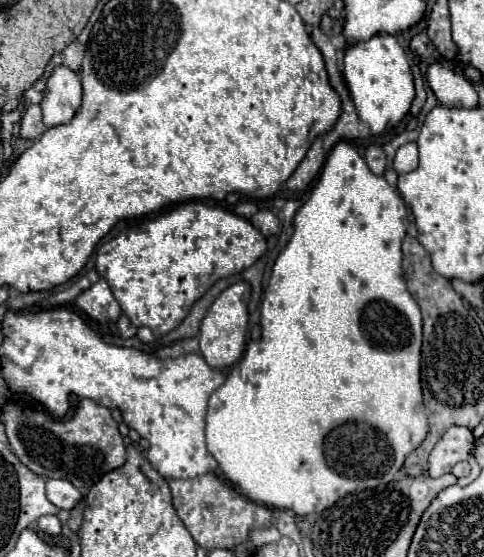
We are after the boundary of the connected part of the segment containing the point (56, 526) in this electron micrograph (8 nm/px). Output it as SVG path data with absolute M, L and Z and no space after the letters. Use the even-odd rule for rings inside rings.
M46 515L38 519L38 529L48 535L60 535L60 521L56 515Z

